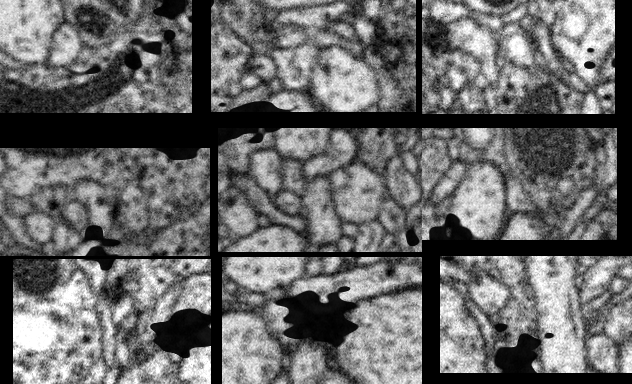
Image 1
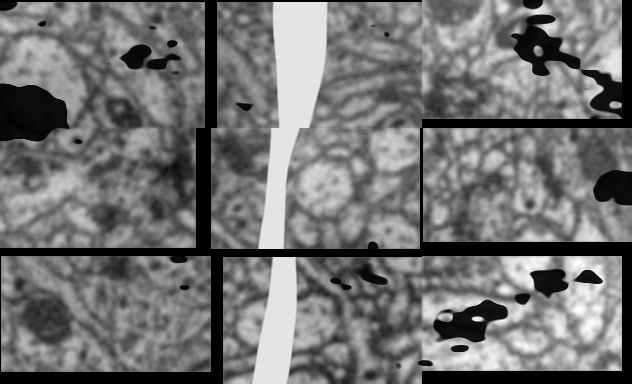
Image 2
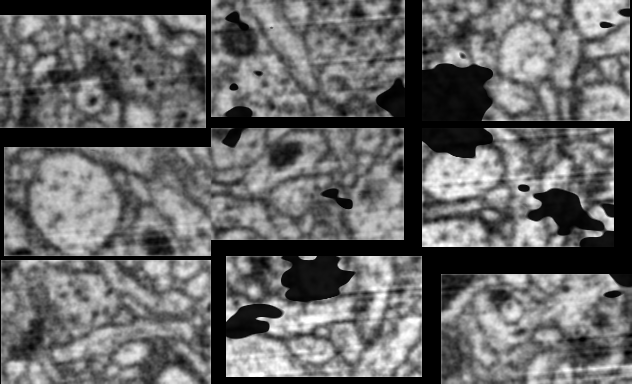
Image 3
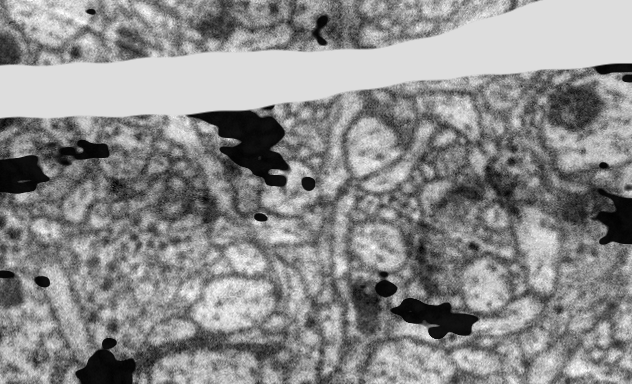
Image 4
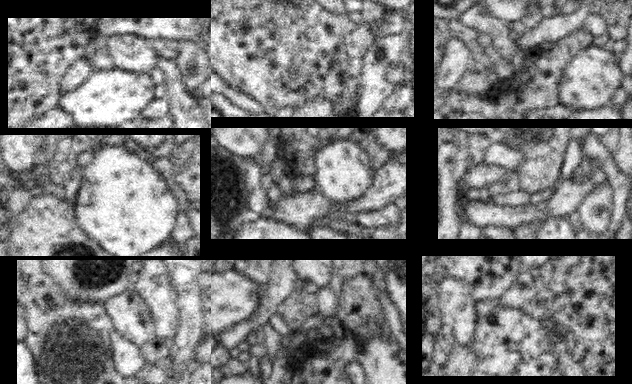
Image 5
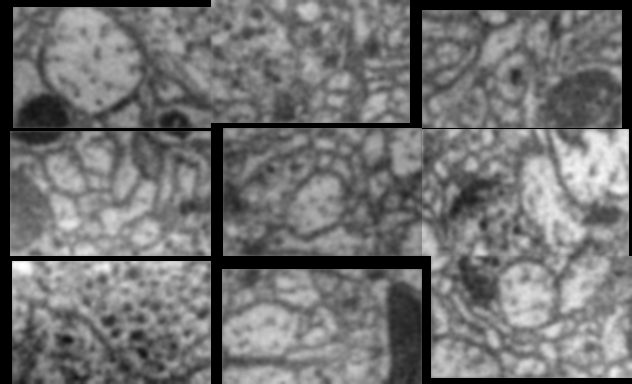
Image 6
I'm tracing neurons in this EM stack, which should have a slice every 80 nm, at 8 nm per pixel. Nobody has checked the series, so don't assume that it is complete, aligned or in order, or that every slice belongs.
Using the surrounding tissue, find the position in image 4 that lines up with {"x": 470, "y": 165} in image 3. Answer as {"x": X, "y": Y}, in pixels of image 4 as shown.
{"x": 248, "y": 294}

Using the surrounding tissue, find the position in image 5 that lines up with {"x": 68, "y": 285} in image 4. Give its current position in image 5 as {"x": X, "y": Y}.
{"x": 556, "y": 307}

